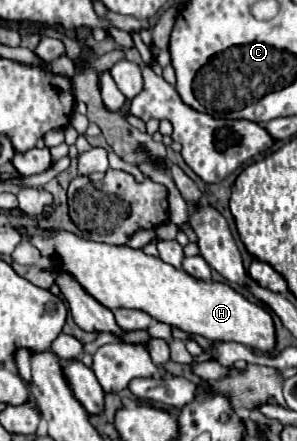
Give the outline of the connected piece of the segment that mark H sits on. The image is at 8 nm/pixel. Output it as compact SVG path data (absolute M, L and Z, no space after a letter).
M19 228L43 256L51 258L59 254L63 270L71 272L77 282L99 300L105 308L137 308L151 314L155 320L175 326L187 334L205 336L211 342L239 342L247 348L271 354L277 344L275 324L271 312L259 302L247 300L225 282L205 282L193 278L185 270L179 270L159 256L147 256L143 250L129 246L113 246L79 238L69 232L43 232L43 236L31 234Z

